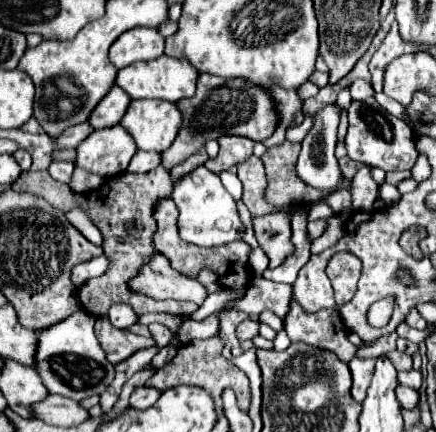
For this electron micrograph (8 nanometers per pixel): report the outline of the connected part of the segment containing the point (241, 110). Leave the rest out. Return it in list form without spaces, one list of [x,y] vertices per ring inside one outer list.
[[[203,73],[197,79],[197,93],[189,99],[181,99],[177,107],[183,113],[179,135],[171,147],[161,153],[161,165],[167,171],[183,163],[195,151],[203,149],[209,139],[219,139],[221,135],[239,135],[251,141],[263,141],[271,137],[271,131],[275,129],[275,107],[271,107],[271,99],[267,99],[259,87],[251,87],[241,79],[223,79]]]

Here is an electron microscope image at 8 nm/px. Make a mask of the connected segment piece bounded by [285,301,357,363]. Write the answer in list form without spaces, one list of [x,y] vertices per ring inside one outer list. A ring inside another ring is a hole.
[[[291,301],[291,311],[285,317],[285,331],[293,343],[307,343],[331,351],[345,363],[349,363],[357,351],[357,347],[349,343],[347,327],[335,309],[321,309],[307,315]]]

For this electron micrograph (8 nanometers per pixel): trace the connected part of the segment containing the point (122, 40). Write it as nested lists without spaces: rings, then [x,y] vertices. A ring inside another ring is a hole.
[[[137,27],[129,29],[127,33],[119,35],[117,41],[109,49],[109,61],[123,69],[137,61],[151,61],[163,55],[163,43],[165,39],[159,35],[157,29],[149,27]]]

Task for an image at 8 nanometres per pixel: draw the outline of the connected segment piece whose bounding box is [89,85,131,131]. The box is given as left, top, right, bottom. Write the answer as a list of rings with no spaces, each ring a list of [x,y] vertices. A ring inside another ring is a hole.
[[[113,85],[113,89],[99,101],[99,105],[89,115],[89,125],[95,131],[117,125],[121,121],[123,113],[127,111],[129,103],[131,103],[131,99],[127,99],[127,95],[123,95],[123,91],[119,91],[119,87]]]

